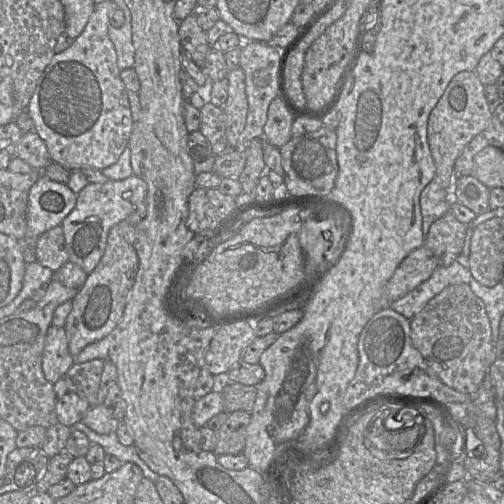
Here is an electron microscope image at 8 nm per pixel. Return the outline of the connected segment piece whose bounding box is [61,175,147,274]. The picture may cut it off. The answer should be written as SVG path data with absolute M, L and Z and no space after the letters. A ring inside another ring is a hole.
M132 175L124 180L108 180L105 183L88 183L76 197L74 209L63 219L61 226L64 233L66 250L69 261L80 266L87 274L90 274L99 263L107 244L110 229L124 221L130 214L137 214L141 219L146 215L147 185L139 177ZM124 192L130 192L131 196L123 198Z

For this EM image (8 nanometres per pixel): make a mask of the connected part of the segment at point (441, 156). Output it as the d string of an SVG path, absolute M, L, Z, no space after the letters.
M475 71L456 74L429 115L427 138L436 166L436 178L448 192L453 189L456 159L465 146L487 128L492 118L493 113L487 103L484 87Z

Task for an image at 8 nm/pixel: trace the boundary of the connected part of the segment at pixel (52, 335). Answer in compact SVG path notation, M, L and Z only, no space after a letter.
M50 325L45 335L42 356L44 377L54 384L73 364L74 359L68 349L68 339L64 327Z

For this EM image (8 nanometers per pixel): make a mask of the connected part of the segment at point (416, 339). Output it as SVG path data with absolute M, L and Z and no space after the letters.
M465 283L447 286L411 319L411 341L444 384L469 395L478 391L496 358L485 305Z

